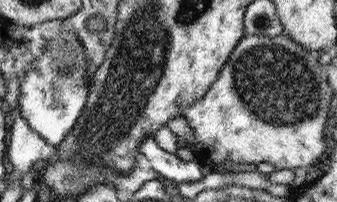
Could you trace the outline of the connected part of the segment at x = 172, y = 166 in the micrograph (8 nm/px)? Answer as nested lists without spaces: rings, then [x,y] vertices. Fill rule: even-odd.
[[[154,135],[145,138],[143,144],[141,144],[141,151],[150,161],[152,169],[159,175],[178,184],[202,180],[214,170],[209,165],[203,166],[197,158],[186,162],[179,159],[174,153],[168,153],[160,149],[156,144]]]

